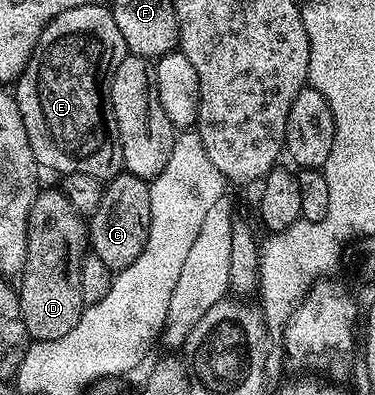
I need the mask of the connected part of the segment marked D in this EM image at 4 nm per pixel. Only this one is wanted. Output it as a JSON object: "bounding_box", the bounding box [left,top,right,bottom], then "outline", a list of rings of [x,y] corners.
{"bounding_box":[17,189,87,341],"outline":[[[42,189],[29,213],[27,256],[17,290],[25,332],[32,341],[59,340],[59,336],[67,336],[67,332],[79,324],[87,305],[79,292],[79,268],[86,253],[86,219],[71,208],[60,189]]]}

